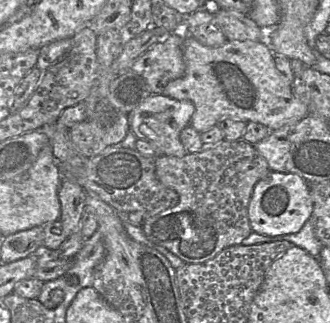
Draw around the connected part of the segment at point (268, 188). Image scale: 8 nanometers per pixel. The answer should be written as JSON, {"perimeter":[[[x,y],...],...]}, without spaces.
{"perimeter":[[[270,171],[254,186],[248,206],[248,217],[253,232],[266,236],[297,233],[310,219],[313,211],[309,183],[294,173]]]}

